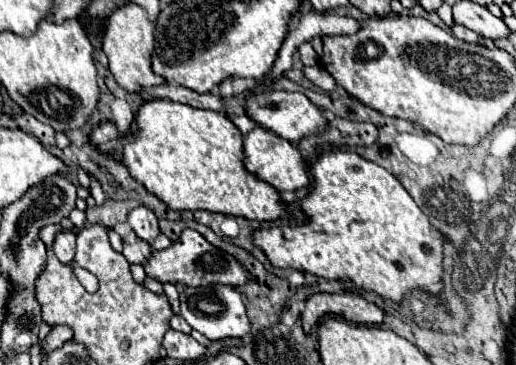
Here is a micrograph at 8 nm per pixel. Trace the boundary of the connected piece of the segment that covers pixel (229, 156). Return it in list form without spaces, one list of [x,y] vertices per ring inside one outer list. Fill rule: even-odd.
[[[147,100],[139,108],[135,126],[129,128],[129,132],[119,132],[115,122],[103,120],[91,130],[89,144],[101,154],[119,158],[127,166],[131,178],[141,182],[171,210],[207,210],[227,216],[243,216],[247,220],[277,220],[287,214],[273,186],[265,186],[265,182],[249,178],[249,172],[243,166],[243,136],[223,112],[197,110],[169,100]]]

